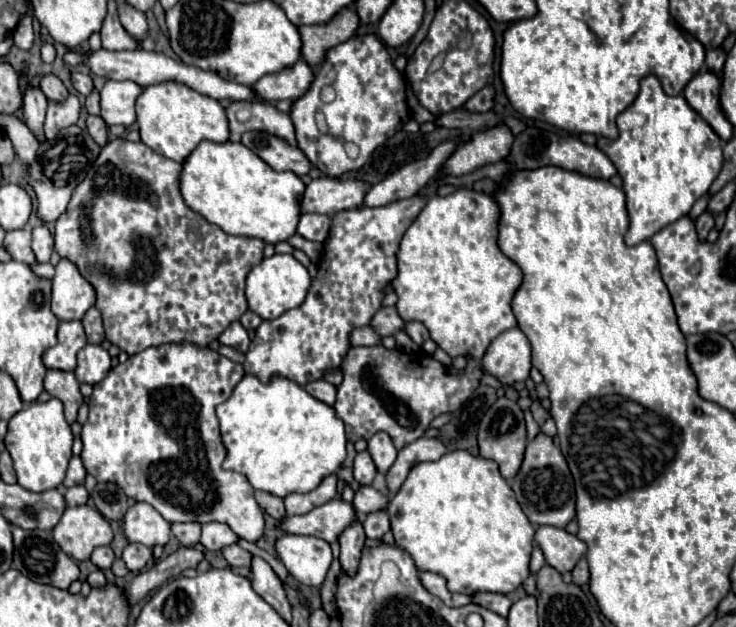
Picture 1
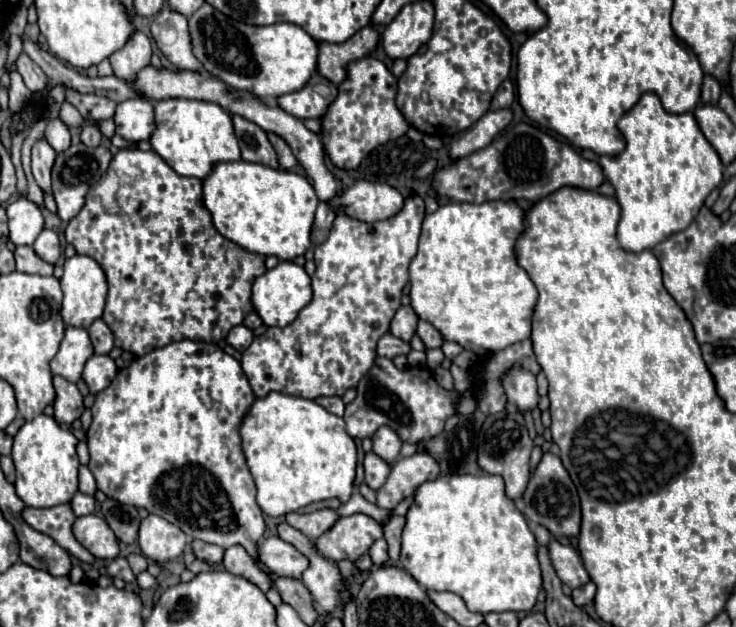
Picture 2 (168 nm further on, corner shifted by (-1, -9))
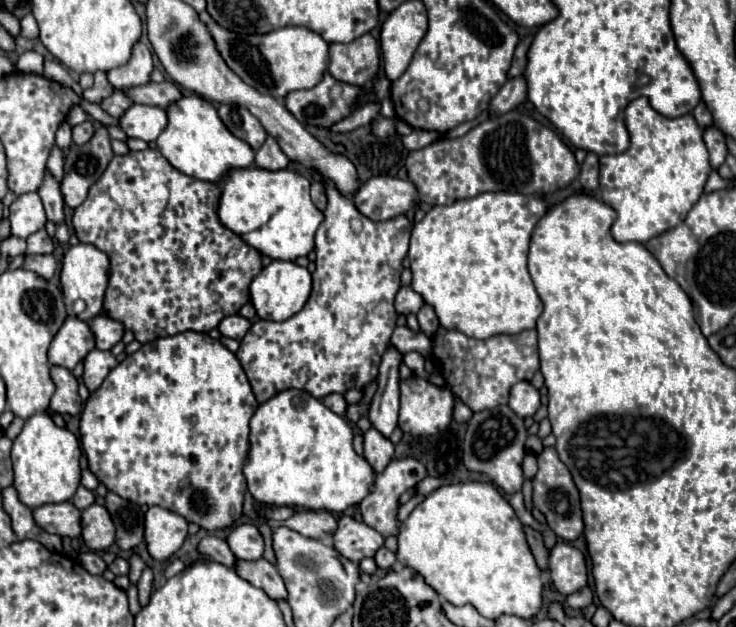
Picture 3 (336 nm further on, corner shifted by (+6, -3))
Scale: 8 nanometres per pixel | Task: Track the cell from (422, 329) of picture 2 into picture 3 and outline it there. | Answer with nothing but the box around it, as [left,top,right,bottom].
[417,304,439,338]

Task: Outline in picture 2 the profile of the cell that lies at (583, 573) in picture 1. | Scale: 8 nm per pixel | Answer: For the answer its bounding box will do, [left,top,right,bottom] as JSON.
[572,582,596,608]

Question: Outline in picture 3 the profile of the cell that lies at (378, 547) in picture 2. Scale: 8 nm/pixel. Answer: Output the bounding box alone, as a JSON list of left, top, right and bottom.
[375,546,395,570]

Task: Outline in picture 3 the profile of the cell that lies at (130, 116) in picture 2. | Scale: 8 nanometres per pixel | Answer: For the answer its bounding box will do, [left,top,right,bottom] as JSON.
[119,104,167,142]

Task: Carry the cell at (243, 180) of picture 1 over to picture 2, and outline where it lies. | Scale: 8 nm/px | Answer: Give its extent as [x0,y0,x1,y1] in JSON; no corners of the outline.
[204,162,318,260]

